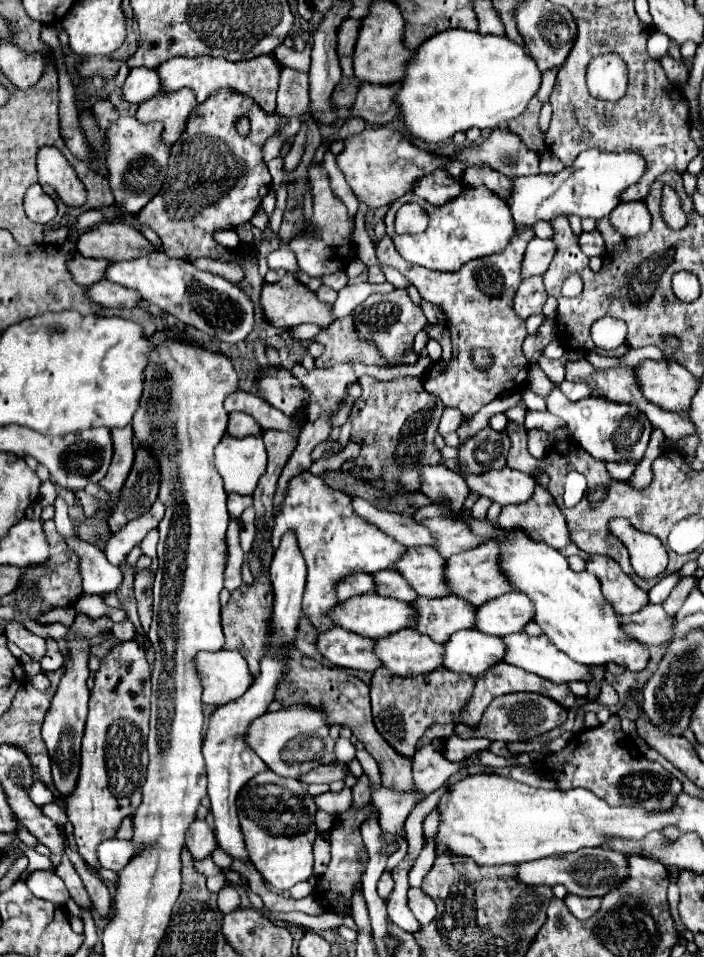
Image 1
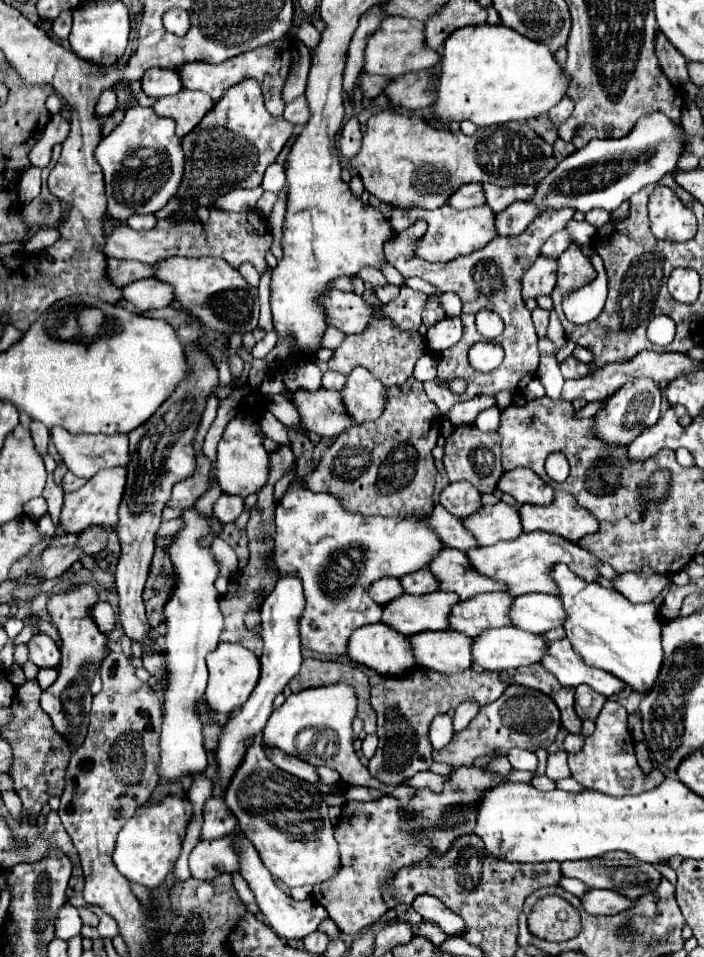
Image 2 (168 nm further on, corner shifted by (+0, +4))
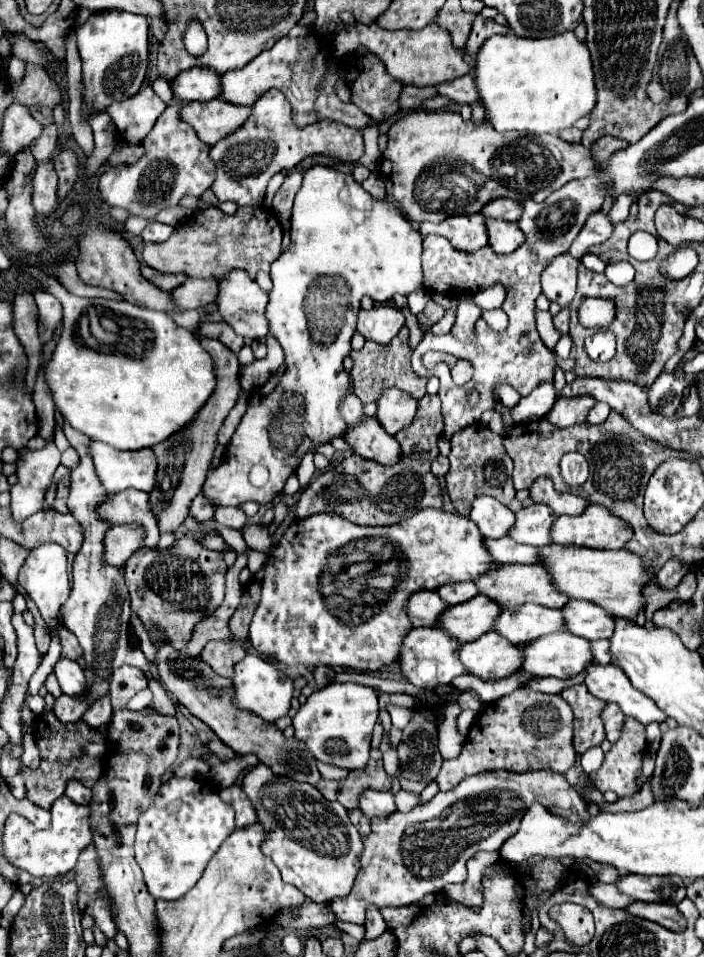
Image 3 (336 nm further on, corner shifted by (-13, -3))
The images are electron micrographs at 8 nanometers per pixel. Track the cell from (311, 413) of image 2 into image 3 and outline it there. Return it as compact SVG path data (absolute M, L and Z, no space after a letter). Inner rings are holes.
M368 419L356 429L350 427L344 439L364 459L372 459L384 465L400 463L400 443L388 435L376 419Z

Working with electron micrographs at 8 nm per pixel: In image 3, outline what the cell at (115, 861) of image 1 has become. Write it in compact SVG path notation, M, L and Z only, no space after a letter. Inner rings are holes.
M168 779L148 811L138 819L136 831L136 863L144 871L150 895L168 901L186 895L198 883L204 867L234 829L232 805L220 799L218 785L212 779Z

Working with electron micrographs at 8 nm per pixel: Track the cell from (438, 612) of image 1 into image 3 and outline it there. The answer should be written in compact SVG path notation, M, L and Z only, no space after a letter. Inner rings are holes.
M520 605L514 611L504 609L502 615L496 619L494 631L510 639L512 643L530 643L532 639L538 639L542 635L566 631L564 627L564 615L560 615L560 609L550 609L542 605Z

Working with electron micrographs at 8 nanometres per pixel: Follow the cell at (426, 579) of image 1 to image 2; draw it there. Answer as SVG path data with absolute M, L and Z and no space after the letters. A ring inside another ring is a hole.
M441 548L439 554L431 560L429 570L435 578L439 578L439 590L455 592L461 600L467 600L481 592L499 592L505 586L477 574L467 560L465 552L455 548Z

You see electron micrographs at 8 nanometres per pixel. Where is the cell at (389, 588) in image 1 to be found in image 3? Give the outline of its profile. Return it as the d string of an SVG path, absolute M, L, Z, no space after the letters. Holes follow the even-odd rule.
M450 583L450 585L440 587L438 591L440 591L440 597L448 605L458 605L458 603L464 603L464 601L468 601L468 599L478 595L476 583Z

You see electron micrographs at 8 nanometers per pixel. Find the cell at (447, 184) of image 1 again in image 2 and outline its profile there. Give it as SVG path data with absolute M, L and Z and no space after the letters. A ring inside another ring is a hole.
M463 184L463 188L459 188L455 194L451 194L451 200L447 200L447 204L455 210L481 206L481 204L485 204L483 188L479 184Z

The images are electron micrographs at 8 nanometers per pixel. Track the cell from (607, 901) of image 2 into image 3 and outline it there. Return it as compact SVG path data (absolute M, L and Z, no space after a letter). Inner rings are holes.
M636 901L626 911L632 913L632 915L638 915L642 919L660 923L662 927L672 929L672 931L684 931L684 927L686 927L686 919L680 915L678 907L670 905L670 903L644 903L644 901Z

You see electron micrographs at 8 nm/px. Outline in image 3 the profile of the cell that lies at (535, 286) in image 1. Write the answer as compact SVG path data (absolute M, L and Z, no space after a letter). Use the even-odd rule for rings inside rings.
M562 253L542 273L542 293L560 307L566 307L574 299L578 265L578 259Z

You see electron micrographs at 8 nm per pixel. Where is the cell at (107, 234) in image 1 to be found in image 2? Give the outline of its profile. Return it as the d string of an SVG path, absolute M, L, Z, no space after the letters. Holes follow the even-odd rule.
M211 208L209 222L171 222L159 220L153 230L137 232L129 226L117 226L103 244L103 252L109 258L119 260L137 260L143 264L155 264L167 256L185 256L185 258L199 258L199 256L213 256L227 260L233 268L239 268L243 262L251 262L259 274L267 270L265 254L271 250L273 236L267 228L267 220L257 212L249 210L243 214L223 212Z

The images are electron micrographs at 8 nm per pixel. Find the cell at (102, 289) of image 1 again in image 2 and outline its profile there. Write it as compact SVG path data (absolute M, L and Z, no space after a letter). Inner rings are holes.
M143 278L135 280L133 284L127 284L121 288L123 300L131 302L139 310L151 310L151 308L165 308L169 306L173 298L173 288L165 282L159 282L155 278Z

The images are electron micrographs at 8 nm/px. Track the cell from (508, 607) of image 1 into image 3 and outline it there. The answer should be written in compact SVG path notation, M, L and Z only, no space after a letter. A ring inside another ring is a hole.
M572 599L564 609L568 631L584 639L610 639L614 631L616 615L596 607L596 603L584 603L584 599Z

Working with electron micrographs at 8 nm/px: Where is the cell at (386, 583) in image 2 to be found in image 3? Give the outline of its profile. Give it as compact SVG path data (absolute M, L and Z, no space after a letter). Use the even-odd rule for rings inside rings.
M418 591L408 599L408 617L414 627L436 627L448 603L436 591Z

